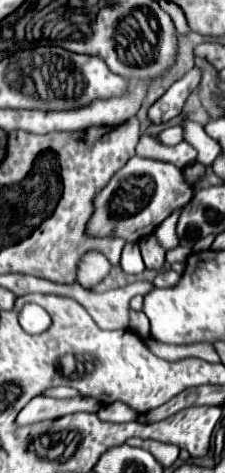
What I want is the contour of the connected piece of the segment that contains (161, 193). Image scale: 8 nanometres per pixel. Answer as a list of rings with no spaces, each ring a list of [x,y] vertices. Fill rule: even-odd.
[[[133,156],[95,196],[95,210],[87,222],[87,234],[93,238],[123,238],[125,242],[139,242],[149,236],[169,214],[183,208],[195,192],[185,172],[175,164]]]

